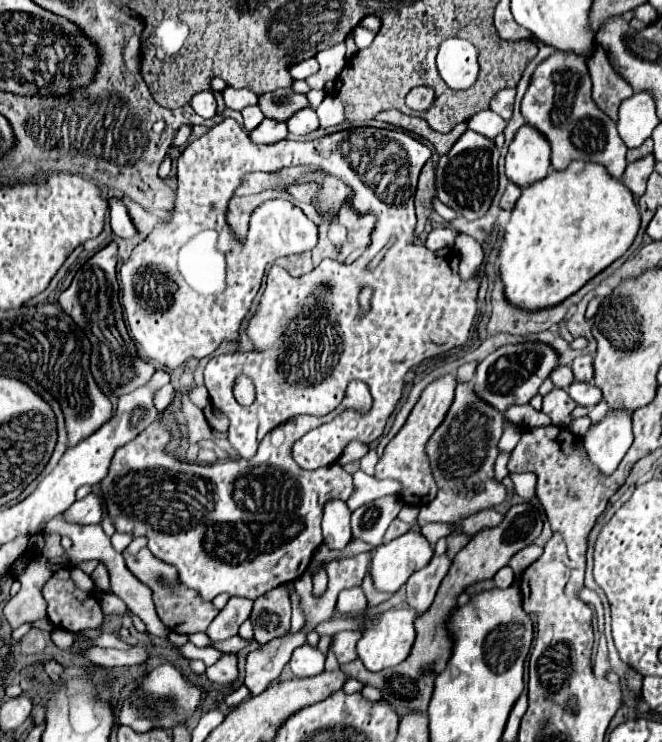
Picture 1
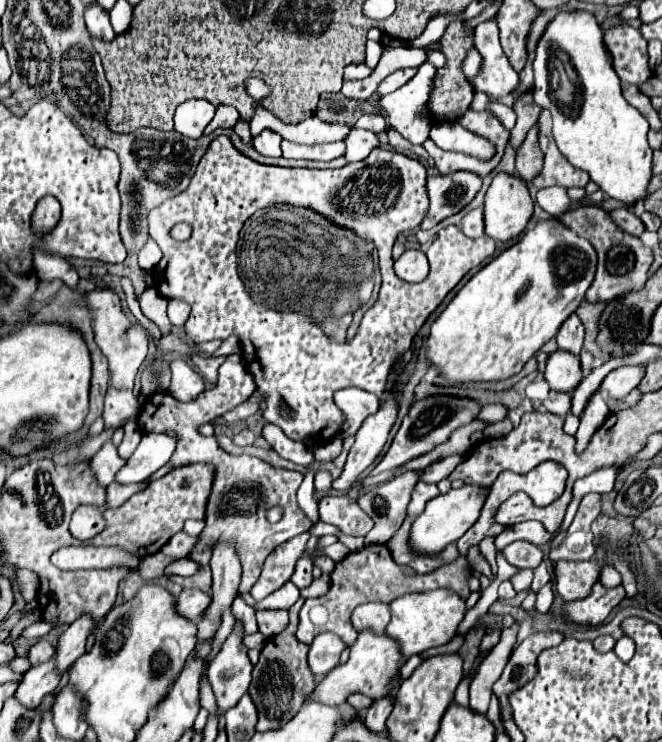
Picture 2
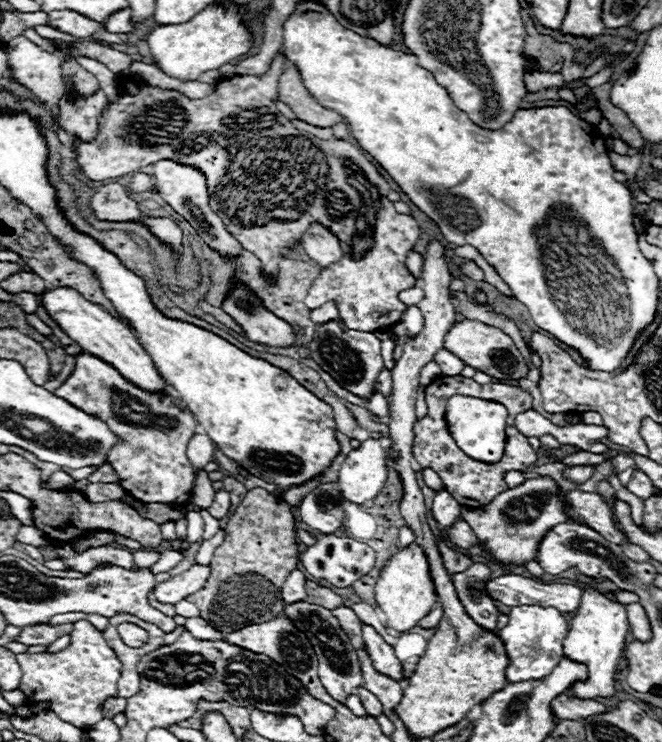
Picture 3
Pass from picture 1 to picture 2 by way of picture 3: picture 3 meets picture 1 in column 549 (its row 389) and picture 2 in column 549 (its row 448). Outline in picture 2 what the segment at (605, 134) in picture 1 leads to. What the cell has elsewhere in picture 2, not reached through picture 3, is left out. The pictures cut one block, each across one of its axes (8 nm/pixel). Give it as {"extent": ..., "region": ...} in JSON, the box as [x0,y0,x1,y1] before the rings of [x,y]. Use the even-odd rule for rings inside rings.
{"extent":[534,110,590,188],"region":[[[542,110],[538,124],[540,124],[540,148],[546,158],[544,158],[544,170],[534,180],[534,186],[536,188],[548,188],[548,186],[584,188],[590,178],[586,172],[574,168],[556,148],[554,138],[552,138],[552,116],[548,110]]]}

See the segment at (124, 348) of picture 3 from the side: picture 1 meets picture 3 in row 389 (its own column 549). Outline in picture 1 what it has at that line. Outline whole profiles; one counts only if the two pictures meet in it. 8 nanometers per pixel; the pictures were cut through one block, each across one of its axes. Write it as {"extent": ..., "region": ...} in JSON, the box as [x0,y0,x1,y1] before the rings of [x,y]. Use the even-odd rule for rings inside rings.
{"extent":[506,126,550,188],"region":[[[522,126],[506,154],[506,176],[510,182],[526,188],[528,184],[542,180],[550,170],[550,142],[534,130],[534,126]]]}

